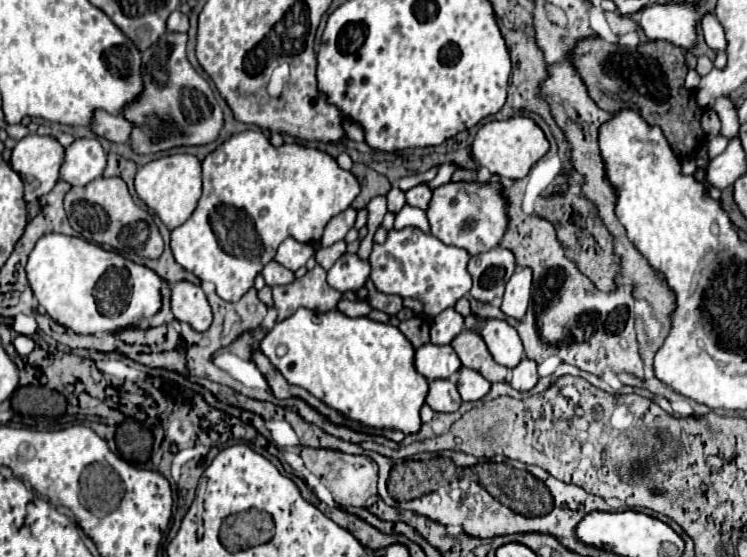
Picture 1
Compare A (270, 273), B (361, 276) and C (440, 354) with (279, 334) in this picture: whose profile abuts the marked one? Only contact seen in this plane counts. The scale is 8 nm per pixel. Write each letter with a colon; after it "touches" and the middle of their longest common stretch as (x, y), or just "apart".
A: apart
B: apart
C: touches (417, 369)

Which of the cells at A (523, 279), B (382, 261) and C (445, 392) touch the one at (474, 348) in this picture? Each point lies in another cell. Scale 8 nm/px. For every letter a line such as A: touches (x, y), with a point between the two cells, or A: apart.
A: apart
B: apart
C: apart

